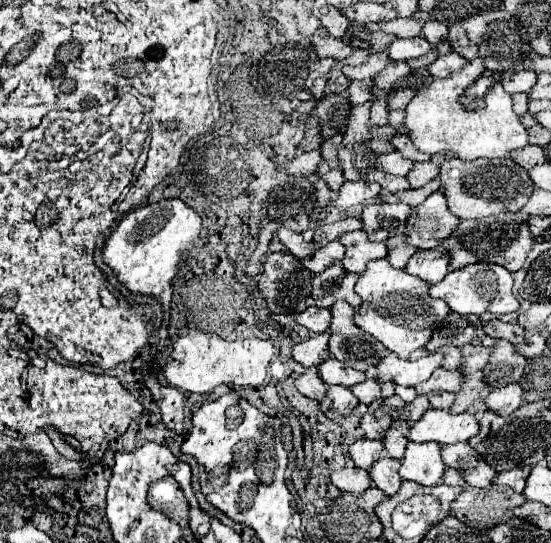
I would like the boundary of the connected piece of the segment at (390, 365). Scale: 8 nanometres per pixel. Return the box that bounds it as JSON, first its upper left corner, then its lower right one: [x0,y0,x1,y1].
[377,352,441,386]

